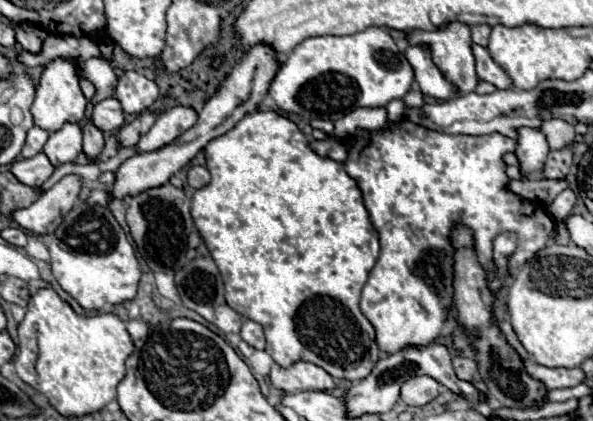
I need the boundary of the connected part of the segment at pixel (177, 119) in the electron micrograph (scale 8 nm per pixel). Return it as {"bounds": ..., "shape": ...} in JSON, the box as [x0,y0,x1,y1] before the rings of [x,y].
{"bounds":[138,106,196,152],"shape":[[[174,106],[162,112],[152,128],[140,138],[138,150],[148,152],[148,150],[158,150],[172,140],[176,140],[180,134],[184,134],[190,126],[196,122],[196,110],[190,106]]]}

